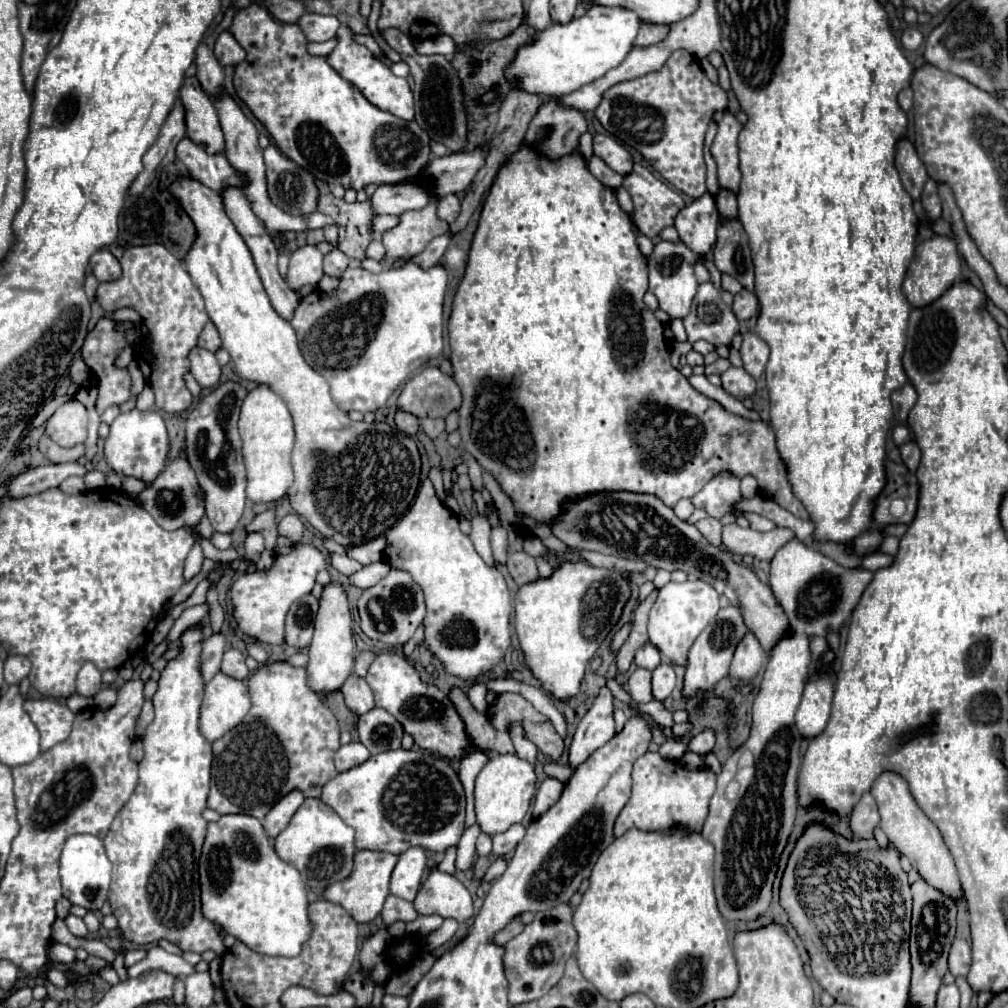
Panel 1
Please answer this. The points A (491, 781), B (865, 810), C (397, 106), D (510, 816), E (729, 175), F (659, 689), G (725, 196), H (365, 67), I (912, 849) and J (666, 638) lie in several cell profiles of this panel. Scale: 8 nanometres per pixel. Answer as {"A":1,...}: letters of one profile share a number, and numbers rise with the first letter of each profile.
{"A":1,"B":2,"C":3,"D":1,"E":4,"F":5,"G":6,"H":3,"I":7,"J":8}

